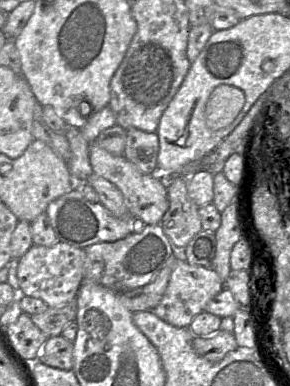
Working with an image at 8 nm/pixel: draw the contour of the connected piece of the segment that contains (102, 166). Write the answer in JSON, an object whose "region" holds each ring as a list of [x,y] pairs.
{"region":[[[95,142],[89,144],[89,159],[93,173],[115,184],[122,192],[132,218],[135,218],[140,225],[161,224],[169,207],[167,180],[162,175],[142,173],[124,155],[114,155]]]}

